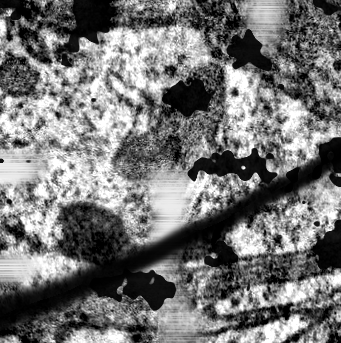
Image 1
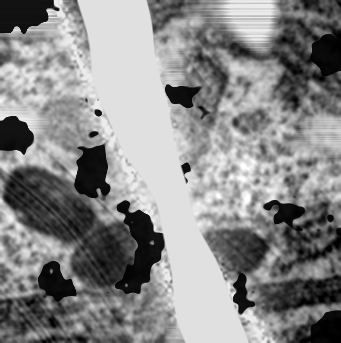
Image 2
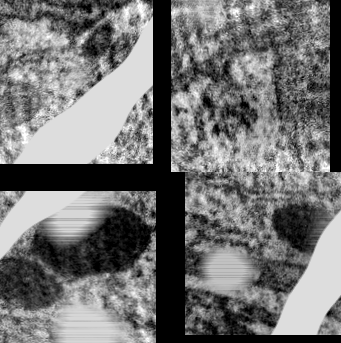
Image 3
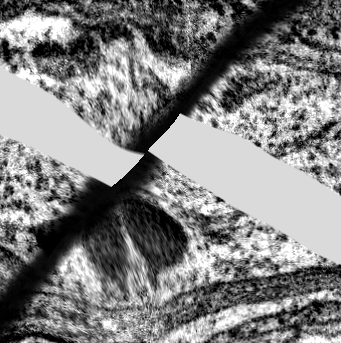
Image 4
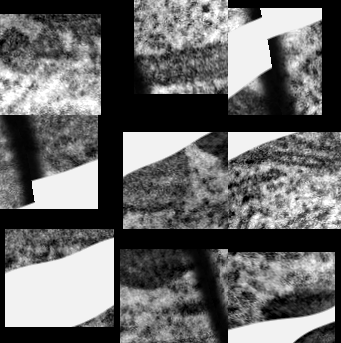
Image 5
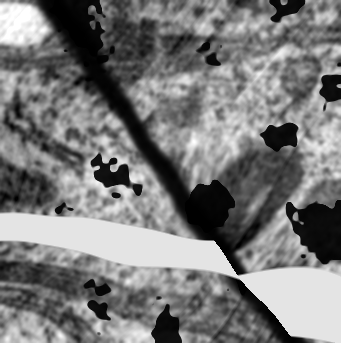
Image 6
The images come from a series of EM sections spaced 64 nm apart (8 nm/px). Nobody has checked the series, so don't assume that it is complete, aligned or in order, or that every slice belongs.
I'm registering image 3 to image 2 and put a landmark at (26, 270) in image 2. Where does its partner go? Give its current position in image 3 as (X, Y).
(131, 315)

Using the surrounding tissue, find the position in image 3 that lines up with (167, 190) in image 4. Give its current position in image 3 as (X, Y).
(288, 179)

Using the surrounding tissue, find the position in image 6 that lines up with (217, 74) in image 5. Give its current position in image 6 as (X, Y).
(25, 280)

